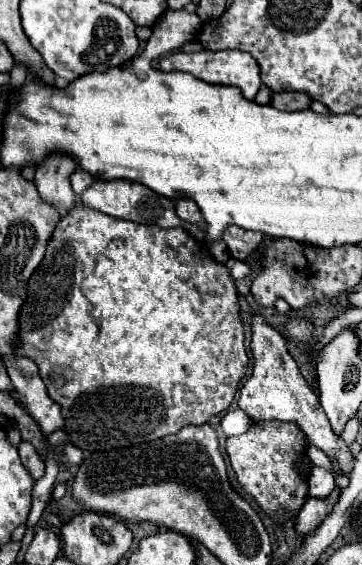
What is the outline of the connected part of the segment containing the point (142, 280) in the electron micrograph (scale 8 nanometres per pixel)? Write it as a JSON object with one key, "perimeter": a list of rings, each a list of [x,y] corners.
{"perimeter":[[[76,205],[58,221],[52,239],[48,241],[46,257],[28,283],[28,297],[20,311],[20,345],[18,353],[36,361],[40,369],[40,377],[46,383],[48,395],[60,403],[62,415],[66,419],[64,431],[72,445],[82,451],[110,451],[128,447],[134,443],[154,441],[164,435],[178,433],[186,425],[204,425],[214,415],[226,411],[236,395],[238,383],[246,375],[248,355],[244,347],[244,325],[240,319],[240,303],[236,281],[230,275],[228,267],[214,261],[206,243],[194,239],[184,227],[150,227],[138,225],[124,219],[112,219],[94,209],[86,209],[84,205]]]}

